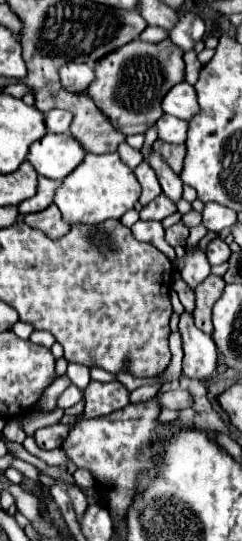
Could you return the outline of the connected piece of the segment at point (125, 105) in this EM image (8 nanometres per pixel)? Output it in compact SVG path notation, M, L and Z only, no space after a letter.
M136 39L96 63L96 79L88 87L88 93L96 105L108 113L114 129L124 135L146 133L164 115L162 99L174 85L184 81L184 71L184 51L170 39L160 43Z

